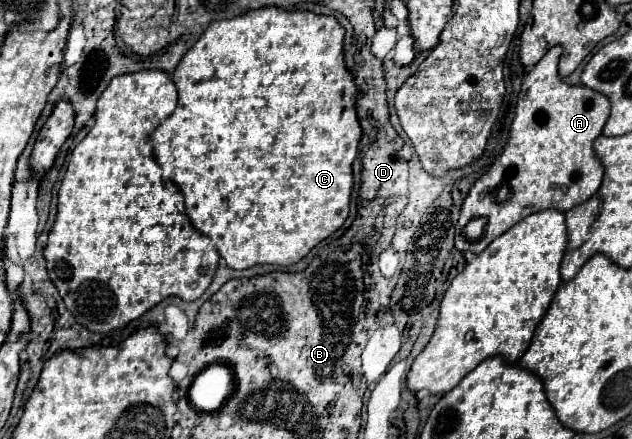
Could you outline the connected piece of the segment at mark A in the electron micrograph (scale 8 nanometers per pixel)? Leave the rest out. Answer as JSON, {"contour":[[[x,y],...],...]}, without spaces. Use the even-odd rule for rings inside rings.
{"contour":[[[560,46],[550,48],[526,74],[510,126],[510,138],[488,172],[470,186],[460,208],[454,236],[456,250],[480,254],[494,238],[522,218],[548,208],[568,212],[600,188],[604,170],[592,150],[592,142],[602,134],[610,116],[610,102],[590,88],[562,82],[558,76],[560,54]],[[474,218],[484,218],[486,224],[478,238],[468,238],[466,224]]]}

